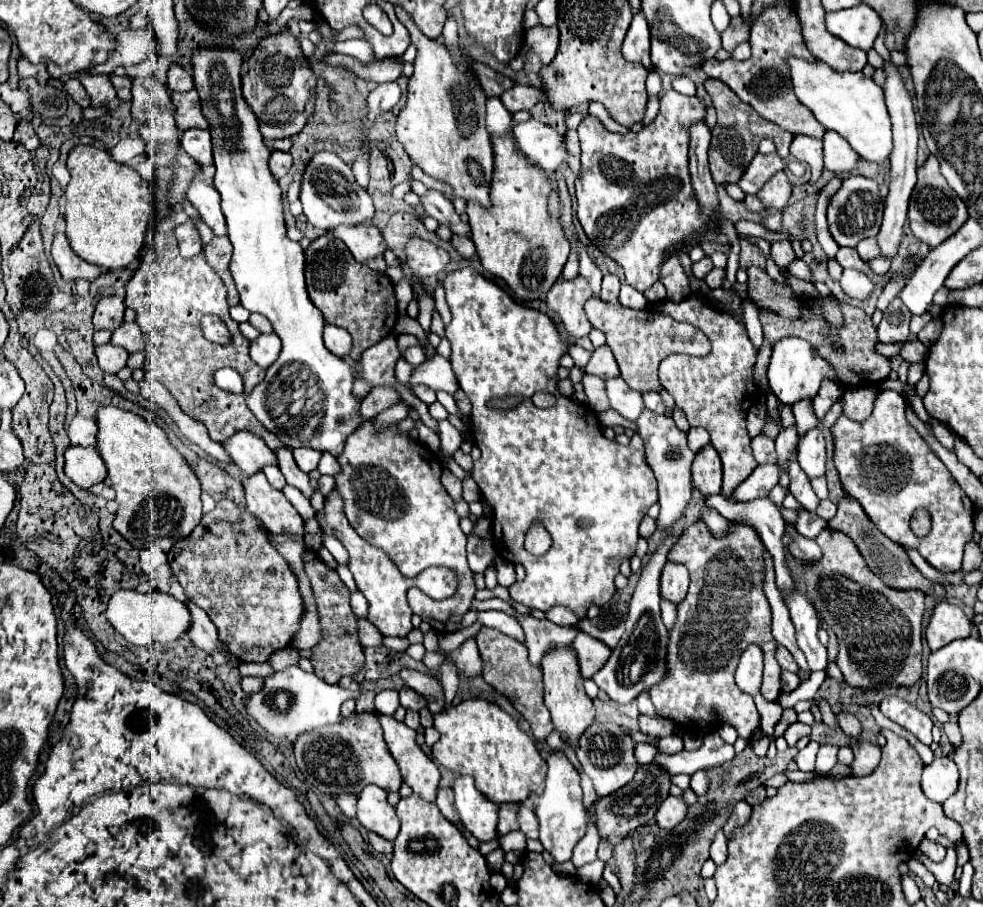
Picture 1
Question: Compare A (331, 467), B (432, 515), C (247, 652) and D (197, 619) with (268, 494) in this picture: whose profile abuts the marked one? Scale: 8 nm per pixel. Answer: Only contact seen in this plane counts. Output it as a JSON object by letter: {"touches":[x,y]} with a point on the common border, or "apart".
{"A":"apart","B":"apart","C":{"touches":[256,518]},"D":"apart"}

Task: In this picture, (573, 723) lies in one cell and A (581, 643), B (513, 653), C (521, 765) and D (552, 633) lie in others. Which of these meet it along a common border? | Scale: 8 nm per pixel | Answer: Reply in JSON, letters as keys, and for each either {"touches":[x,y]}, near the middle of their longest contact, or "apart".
{"A":{"touches":[577,662]},"B":{"touches":[543,697]},"C":"apart","D":{"touches":[552,649]}}

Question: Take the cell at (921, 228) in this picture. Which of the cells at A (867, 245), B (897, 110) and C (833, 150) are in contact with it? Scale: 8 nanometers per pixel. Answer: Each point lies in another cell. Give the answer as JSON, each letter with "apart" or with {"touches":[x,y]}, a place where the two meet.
{"A":"apart","B":{"touches":[912,192]},"C":"apart"}

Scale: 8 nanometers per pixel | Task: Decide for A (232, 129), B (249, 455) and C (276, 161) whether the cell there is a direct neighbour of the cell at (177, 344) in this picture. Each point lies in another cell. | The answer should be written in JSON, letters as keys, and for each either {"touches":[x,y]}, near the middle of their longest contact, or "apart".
{"A":{"touches":[257,417]},"B":{"touches":[252,433]},"C":"apart"}

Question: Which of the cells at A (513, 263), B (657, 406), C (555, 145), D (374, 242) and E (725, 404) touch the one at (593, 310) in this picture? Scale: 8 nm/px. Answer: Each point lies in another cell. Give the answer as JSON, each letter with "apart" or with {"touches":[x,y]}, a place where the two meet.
{"A":"apart","B":{"touches":[650,391]},"C":"apart","D":"apart","E":{"touches":[681,353]}}

